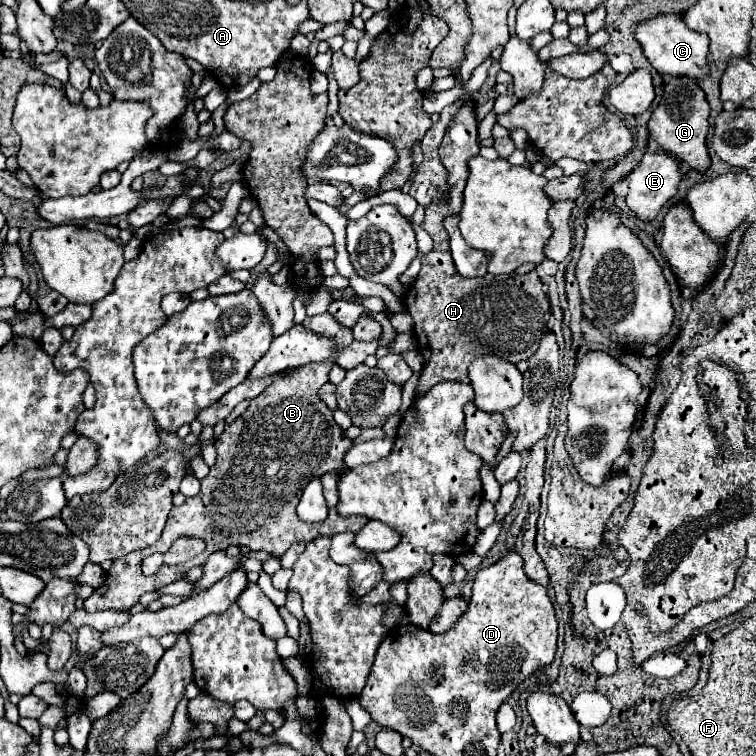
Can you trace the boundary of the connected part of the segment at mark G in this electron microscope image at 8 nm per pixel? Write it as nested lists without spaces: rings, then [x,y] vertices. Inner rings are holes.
[[[676,77],[666,83],[660,105],[654,109],[648,121],[648,129],[652,139],[656,139],[666,153],[688,163],[696,171],[706,171],[710,165],[708,149],[706,149],[706,137],[710,129],[708,115],[710,115],[708,101],[704,91],[698,87],[698,83],[688,77]]]

